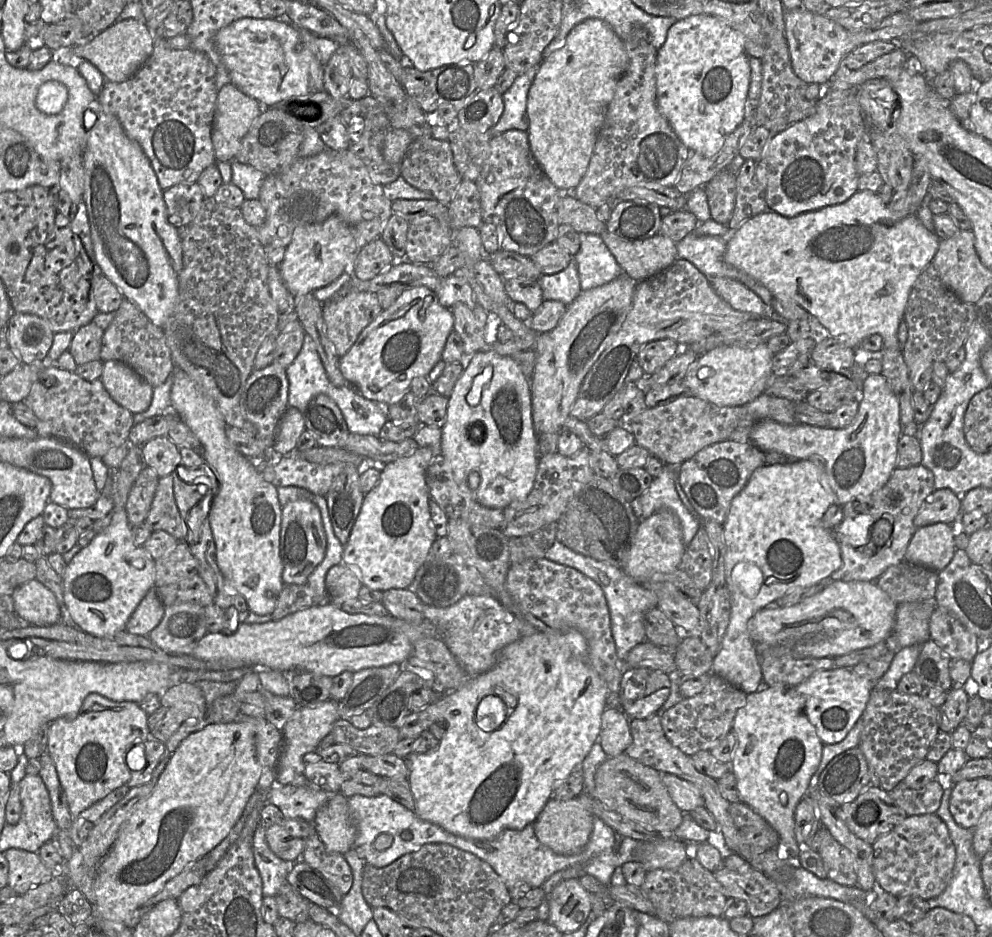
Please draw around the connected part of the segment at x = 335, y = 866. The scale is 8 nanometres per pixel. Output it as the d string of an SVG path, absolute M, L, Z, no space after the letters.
M300 820L304 830L305 847L301 860L319 871L342 896L352 886L352 872L343 854L326 849L314 823Z

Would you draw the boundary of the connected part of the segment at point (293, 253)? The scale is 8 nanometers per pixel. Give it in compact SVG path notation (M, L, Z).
M337 215L328 217L321 223L311 223L297 227L291 242L286 247L282 262L278 265L283 282L295 295L313 293L338 279L358 255L356 240L348 224Z

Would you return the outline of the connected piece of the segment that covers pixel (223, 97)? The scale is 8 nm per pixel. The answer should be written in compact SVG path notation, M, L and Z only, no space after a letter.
M231 82L217 91L211 134L217 161L235 160L244 136L263 109L256 99Z

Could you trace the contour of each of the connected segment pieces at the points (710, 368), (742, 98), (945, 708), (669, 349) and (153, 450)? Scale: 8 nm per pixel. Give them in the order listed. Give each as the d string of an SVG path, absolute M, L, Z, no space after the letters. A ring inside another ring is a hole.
M767 343L755 346L722 345L699 356L682 382L688 393L718 406L742 406L763 394L773 374L773 354Z
M693 15L676 20L657 51L655 79L658 109L682 143L689 150L707 157L713 156L744 117L750 65L742 34L713 16Z
M953 686L943 705L939 708L940 731L952 733L962 724L968 709L969 696L964 687Z
M669 338L651 341L641 348L637 361L648 377L660 370L681 348L675 340Z
M158 436L141 446L145 466L153 468L159 477L171 474L180 464L180 448L168 437Z

